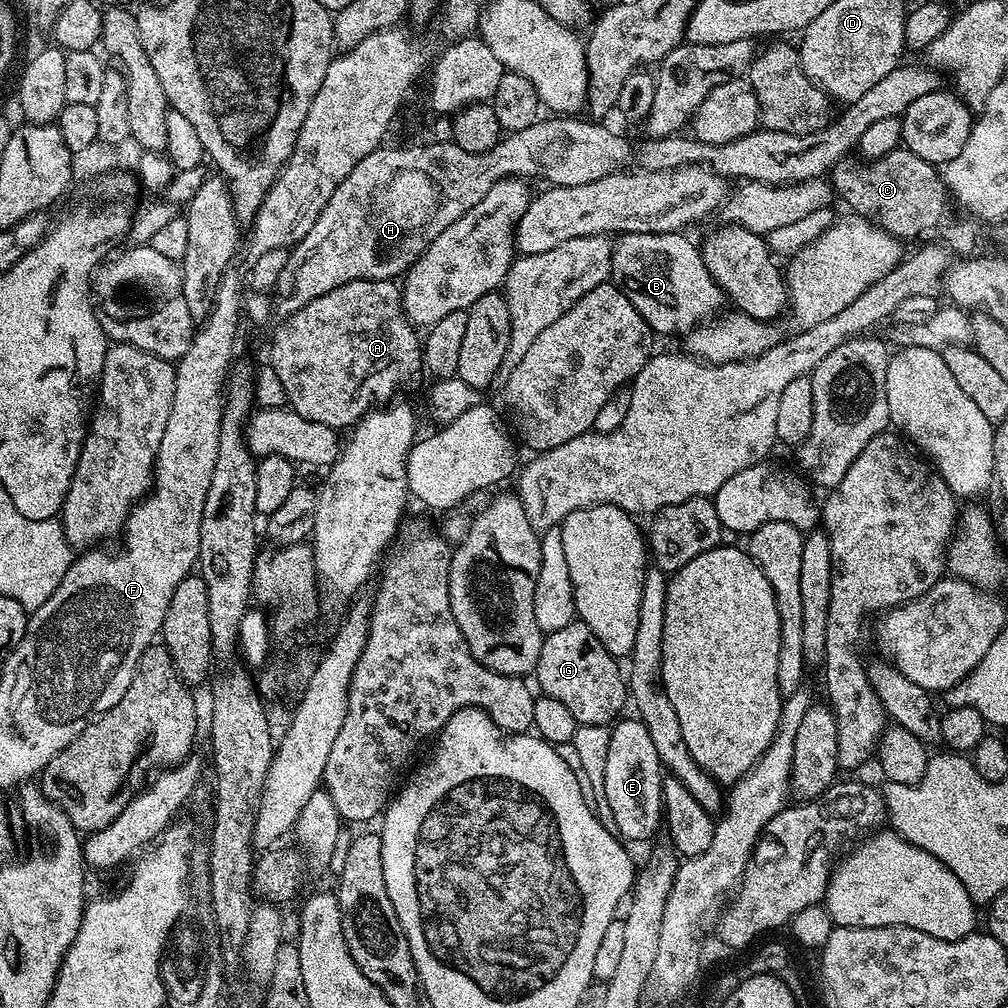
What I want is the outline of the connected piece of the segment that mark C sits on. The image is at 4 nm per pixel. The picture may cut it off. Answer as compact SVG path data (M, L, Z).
M903 146L890 150L877 160L861 162L859 159L845 158L832 167L830 183L835 195L840 196L849 204L851 211L858 216L867 216L869 220L886 229L891 236L901 242L907 240L920 240L916 242L932 242L937 239L939 232L948 228L948 204L950 193L944 185L943 175L938 171L937 165L918 158L910 149Z

